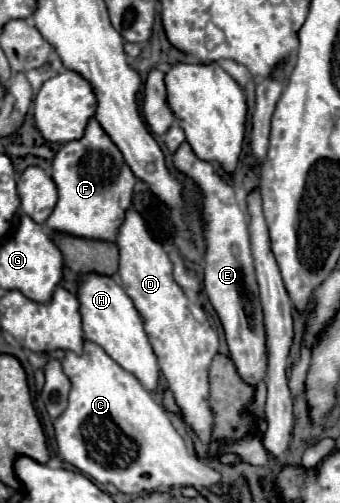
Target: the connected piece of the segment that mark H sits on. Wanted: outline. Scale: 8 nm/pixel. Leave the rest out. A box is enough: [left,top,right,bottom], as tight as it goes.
[77,272,159,390]

